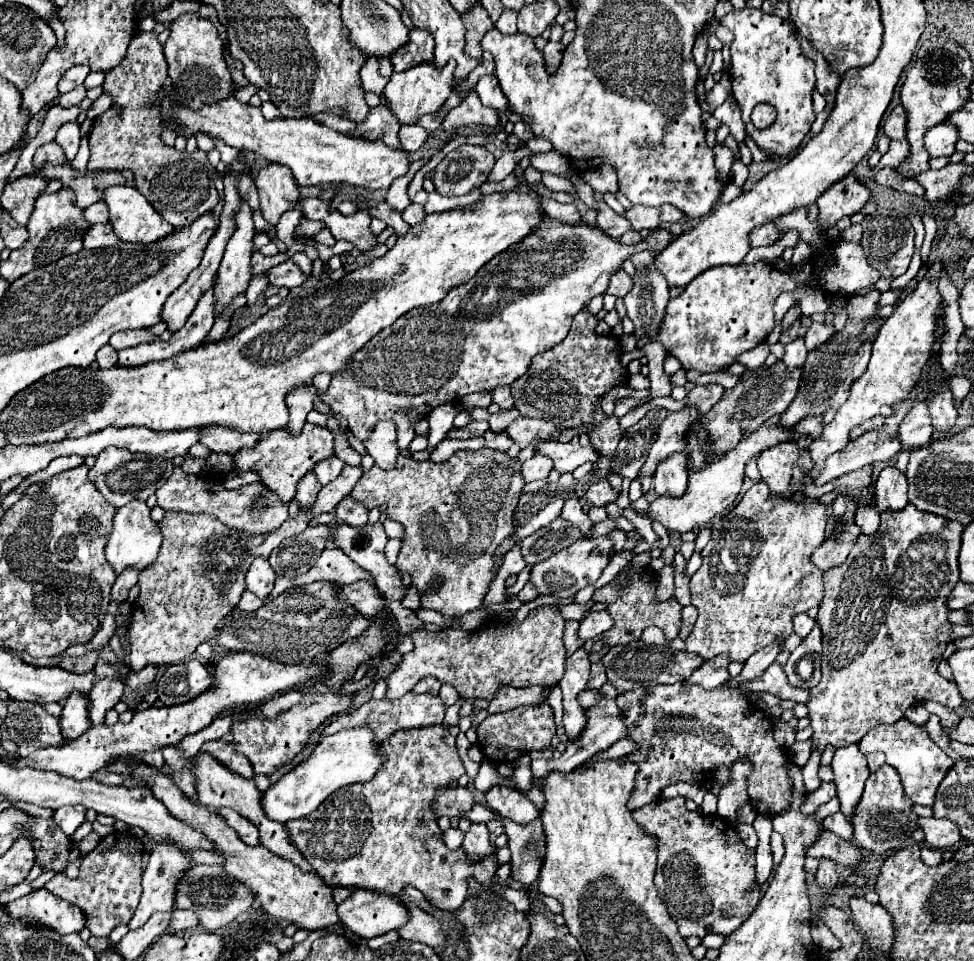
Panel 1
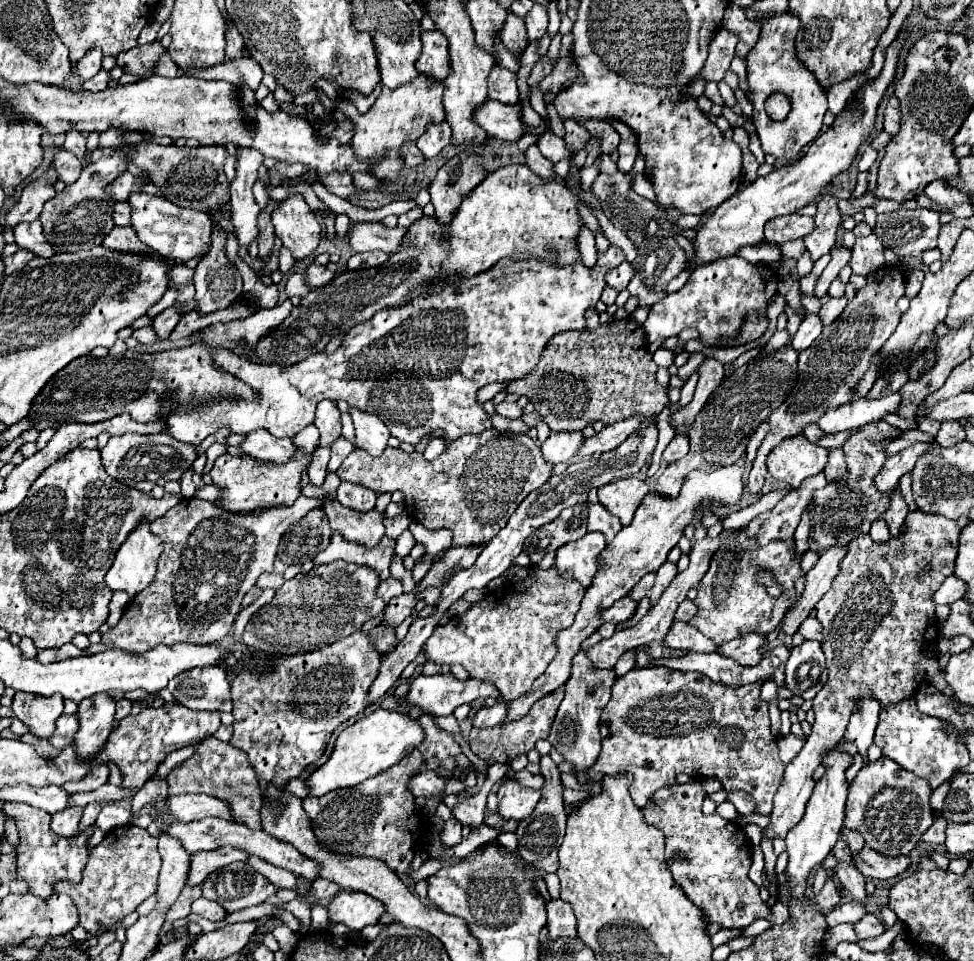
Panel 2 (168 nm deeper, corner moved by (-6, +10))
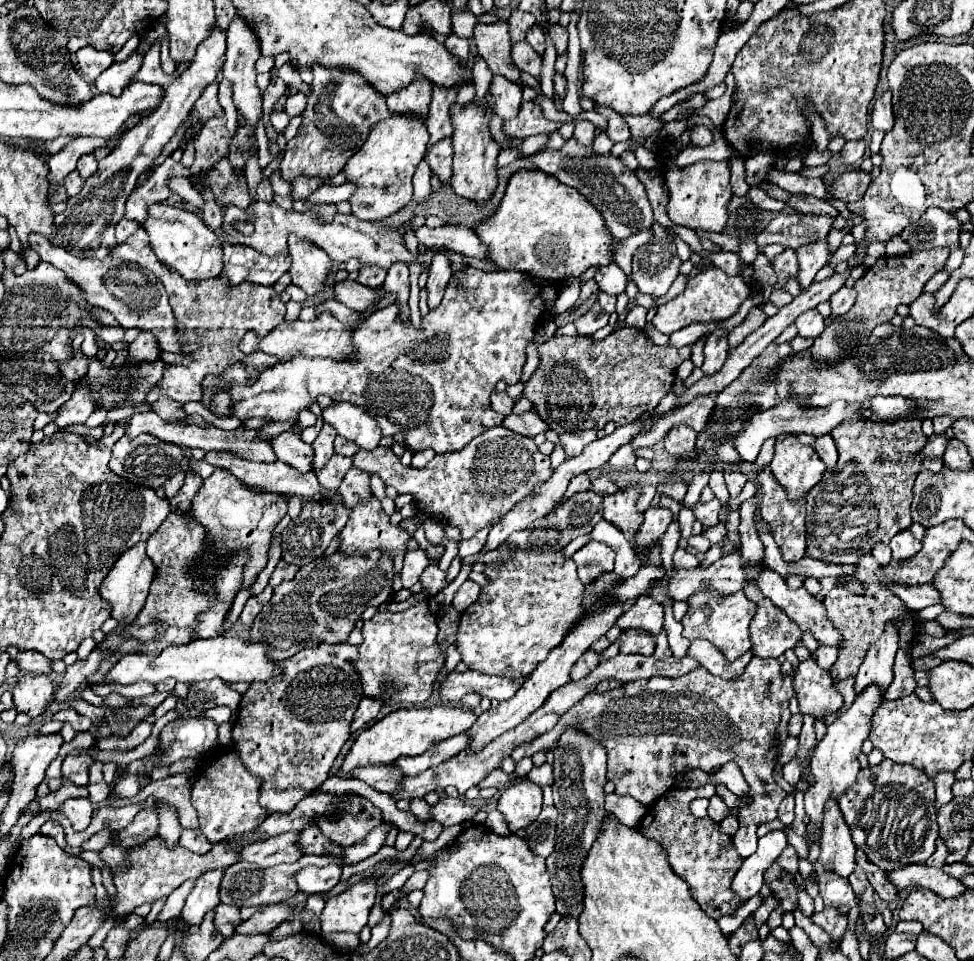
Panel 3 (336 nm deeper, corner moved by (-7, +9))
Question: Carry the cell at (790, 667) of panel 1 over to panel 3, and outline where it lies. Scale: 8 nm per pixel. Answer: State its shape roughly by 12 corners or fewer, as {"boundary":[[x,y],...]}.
{"boundary":[[799,663],[793,687],[799,711],[825,719],[843,707],[829,671]]}

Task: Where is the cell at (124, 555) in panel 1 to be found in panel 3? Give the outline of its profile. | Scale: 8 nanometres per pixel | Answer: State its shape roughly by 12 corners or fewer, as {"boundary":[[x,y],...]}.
{"boundary":[[137,543],[99,587],[111,617],[131,625],[149,595],[155,565]]}

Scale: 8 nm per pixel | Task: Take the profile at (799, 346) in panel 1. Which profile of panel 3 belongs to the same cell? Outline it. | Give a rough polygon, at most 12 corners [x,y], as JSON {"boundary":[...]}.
{"boundary":[[817,309],[799,315],[801,337],[819,337],[825,329]]}

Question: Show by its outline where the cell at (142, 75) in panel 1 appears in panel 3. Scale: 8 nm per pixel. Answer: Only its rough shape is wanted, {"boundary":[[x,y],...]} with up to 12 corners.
{"boundary":[[221,159],[207,175],[209,187],[219,205],[245,209],[253,201],[245,175]]}

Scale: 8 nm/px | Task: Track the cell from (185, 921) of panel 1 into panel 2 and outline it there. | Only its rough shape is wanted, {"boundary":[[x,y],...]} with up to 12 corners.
{"boundary":[[198,898],[192,912],[208,920],[222,920],[226,912],[218,902]]}

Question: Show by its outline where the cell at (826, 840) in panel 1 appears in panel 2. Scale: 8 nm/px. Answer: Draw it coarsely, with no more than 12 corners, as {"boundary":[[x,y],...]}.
{"boundary":[[864,846],[854,866],[872,880],[902,874],[908,856],[882,856]]}

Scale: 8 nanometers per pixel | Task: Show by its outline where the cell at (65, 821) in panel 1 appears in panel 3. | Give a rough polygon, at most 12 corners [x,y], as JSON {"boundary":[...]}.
{"boundary":[[47,821],[39,833],[55,839],[59,847],[67,847],[63,827]]}

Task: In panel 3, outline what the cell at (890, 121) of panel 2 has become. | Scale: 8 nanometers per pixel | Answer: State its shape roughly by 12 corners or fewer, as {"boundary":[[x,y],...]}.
{"boundary":[[885,91],[871,109],[871,125],[891,131],[891,93]]}

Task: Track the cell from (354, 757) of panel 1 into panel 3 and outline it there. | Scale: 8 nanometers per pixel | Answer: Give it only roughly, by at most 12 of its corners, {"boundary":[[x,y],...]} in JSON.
{"boundary":[[399,709],[365,729],[341,771],[389,765],[465,733],[477,713]]}

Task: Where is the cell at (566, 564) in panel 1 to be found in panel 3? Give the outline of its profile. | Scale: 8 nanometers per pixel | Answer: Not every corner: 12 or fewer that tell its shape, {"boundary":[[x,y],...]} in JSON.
{"boundary":[[589,541],[573,555],[583,585],[611,573],[615,553]]}

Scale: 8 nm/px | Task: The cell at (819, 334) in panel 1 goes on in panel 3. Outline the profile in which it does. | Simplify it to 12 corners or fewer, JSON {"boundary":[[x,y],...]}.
{"boundary":[[841,287],[831,299],[831,315],[839,317],[855,303],[857,291]]}

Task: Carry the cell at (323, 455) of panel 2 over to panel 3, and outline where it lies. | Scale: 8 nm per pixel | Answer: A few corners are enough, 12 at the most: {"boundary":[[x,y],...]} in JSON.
{"boundary":[[323,425],[313,441],[319,471],[333,455],[333,439],[337,431]]}

